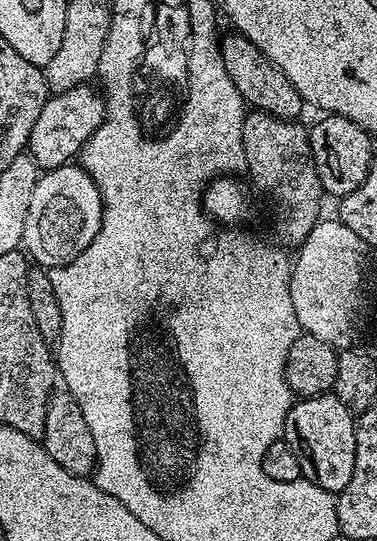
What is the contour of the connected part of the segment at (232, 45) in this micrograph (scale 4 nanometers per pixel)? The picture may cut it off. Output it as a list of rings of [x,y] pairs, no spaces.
[[[229,31],[226,37],[224,34],[220,38],[220,42],[227,75],[231,75],[231,83],[241,92],[246,106],[288,121],[298,120],[302,116],[303,102],[299,91],[295,91],[295,83],[291,83],[291,79],[287,79],[287,75],[283,75],[283,71],[279,71],[279,67],[275,67],[275,63],[271,63],[271,59],[267,59],[267,55],[263,55],[255,43],[251,43],[251,39],[242,33]]]

